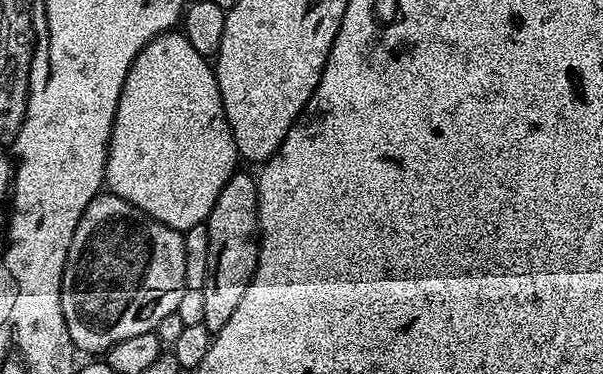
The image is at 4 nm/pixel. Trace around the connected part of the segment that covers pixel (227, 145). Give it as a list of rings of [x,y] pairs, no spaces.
[[[170,30],[162,34],[162,36],[157,36],[135,58],[135,62],[127,74],[125,85],[121,91],[119,106],[117,107],[115,122],[113,123],[113,133],[109,139],[109,157],[105,163],[105,184],[108,191],[112,195],[131,202],[131,206],[143,210],[151,218],[155,218],[159,222],[171,226],[176,232],[183,234],[188,228],[194,228],[208,221],[211,210],[215,206],[223,186],[231,179],[238,164],[239,157],[235,146],[235,138],[231,134],[231,126],[227,122],[227,114],[223,110],[221,91],[219,90],[219,82],[217,81],[214,65],[203,54],[199,54],[199,50],[195,50],[195,46],[191,46],[191,42],[187,42],[187,38],[180,31]]]

